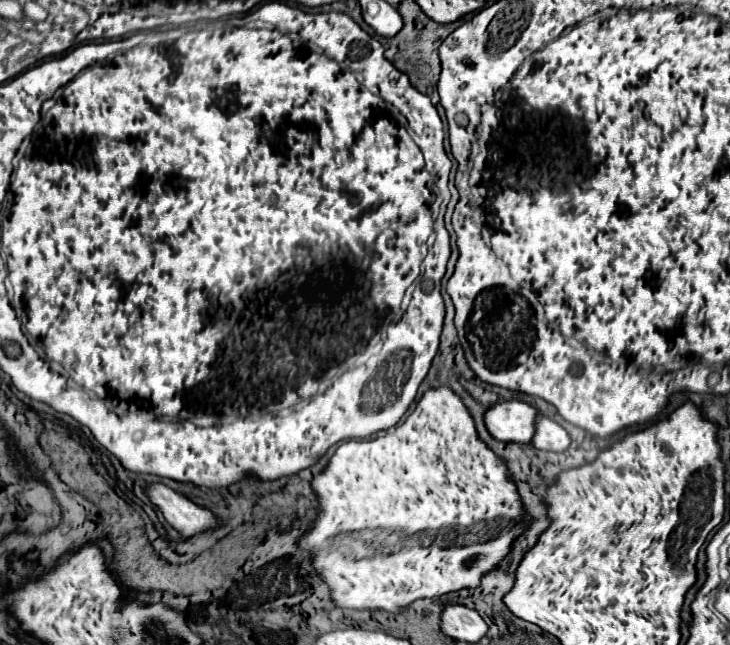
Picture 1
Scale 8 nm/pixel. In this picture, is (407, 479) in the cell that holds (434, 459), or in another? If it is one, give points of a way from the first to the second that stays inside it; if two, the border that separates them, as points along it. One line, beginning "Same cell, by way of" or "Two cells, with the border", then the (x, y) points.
Same cell, by way of (416, 473)

